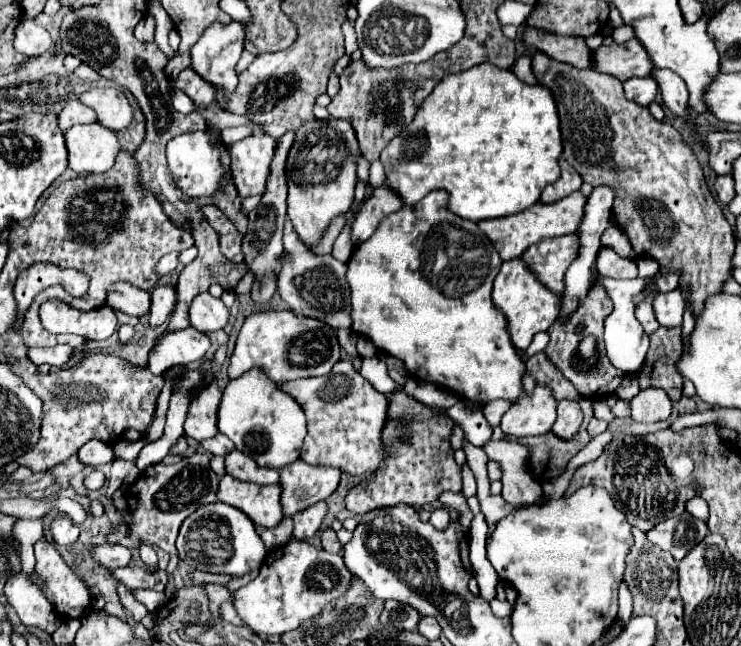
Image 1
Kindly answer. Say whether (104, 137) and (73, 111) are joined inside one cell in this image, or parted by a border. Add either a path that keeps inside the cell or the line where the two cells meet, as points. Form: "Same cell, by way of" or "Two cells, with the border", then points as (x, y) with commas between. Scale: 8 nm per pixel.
Two cells, with the border (64, 132), (68, 131), (69, 129), (71, 129), (71, 127), (74, 127), (75, 125), (94, 123), (95, 121), (97, 121)

